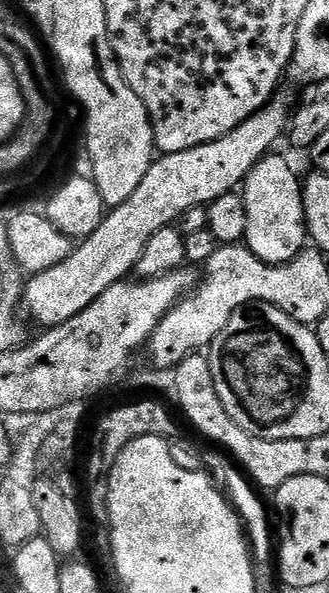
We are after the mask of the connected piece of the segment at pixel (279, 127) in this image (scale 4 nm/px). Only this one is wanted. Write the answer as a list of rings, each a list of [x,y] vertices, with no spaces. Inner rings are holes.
[[[282,88],[275,93],[264,108],[260,108],[251,118],[244,120],[244,124],[232,128],[232,132],[208,144],[188,148],[184,152],[155,157],[154,162],[148,168],[148,176],[144,176],[144,181],[137,186],[136,192],[132,192],[132,196],[128,196],[124,204],[113,207],[103,217],[100,228],[92,232],[92,236],[81,239],[71,249],[67,258],[60,260],[60,264],[56,264],[56,268],[48,268],[44,272],[35,274],[29,279],[30,283],[28,281],[25,283],[24,310],[26,306],[27,312],[42,325],[42,328],[59,326],[72,320],[72,316],[84,312],[84,308],[88,308],[88,304],[92,304],[96,296],[108,292],[112,284],[129,279],[137,271],[140,256],[144,256],[144,248],[148,248],[148,240],[152,240],[152,236],[160,232],[160,228],[174,226],[189,209],[197,206],[209,207],[210,203],[220,200],[220,196],[235,193],[245,183],[252,168],[256,168],[259,160],[271,153],[277,147],[274,145],[281,138],[283,141],[287,137],[291,115],[290,94]]]

